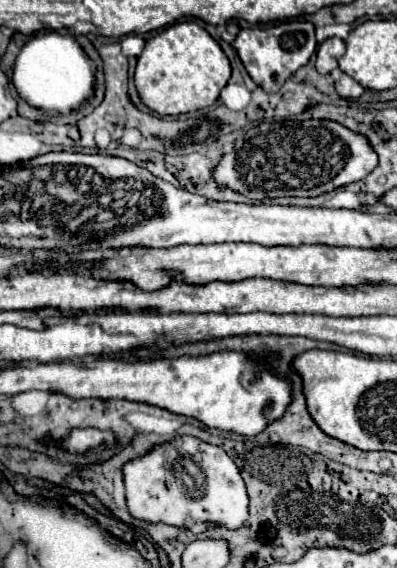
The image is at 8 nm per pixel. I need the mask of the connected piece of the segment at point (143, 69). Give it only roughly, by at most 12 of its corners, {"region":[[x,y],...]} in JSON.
{"region":[[195,22],[151,36],[135,70],[161,116],[215,104],[229,58]]}

